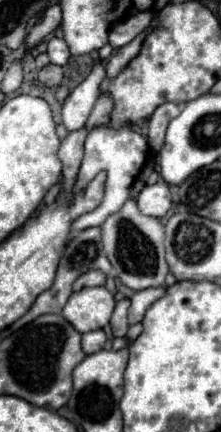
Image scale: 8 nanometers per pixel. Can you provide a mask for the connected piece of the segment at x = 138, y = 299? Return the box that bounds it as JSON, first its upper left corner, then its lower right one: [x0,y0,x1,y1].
[128,288,166,324]

